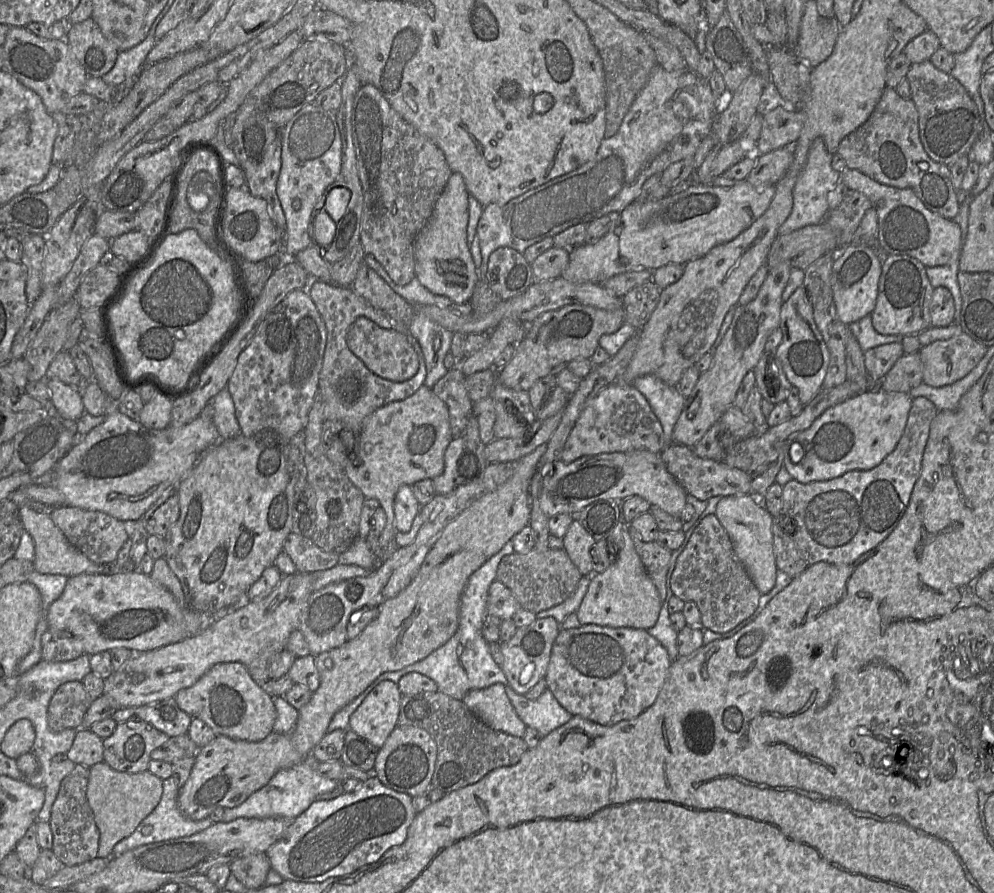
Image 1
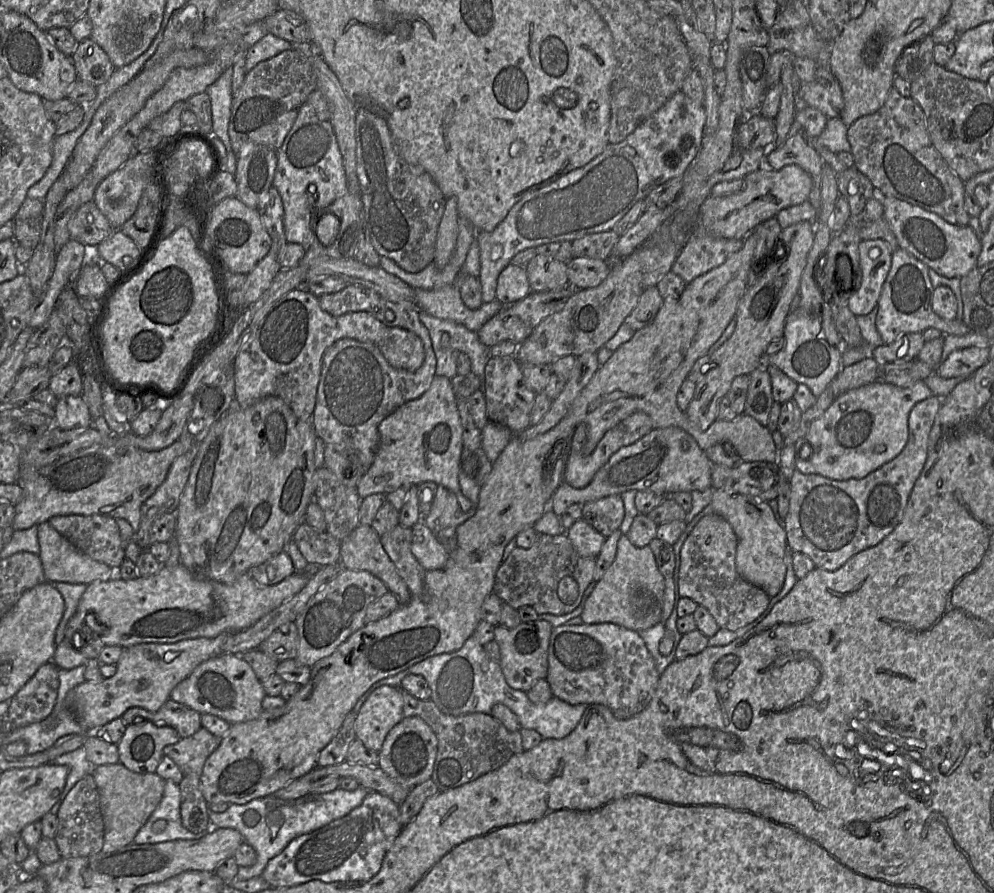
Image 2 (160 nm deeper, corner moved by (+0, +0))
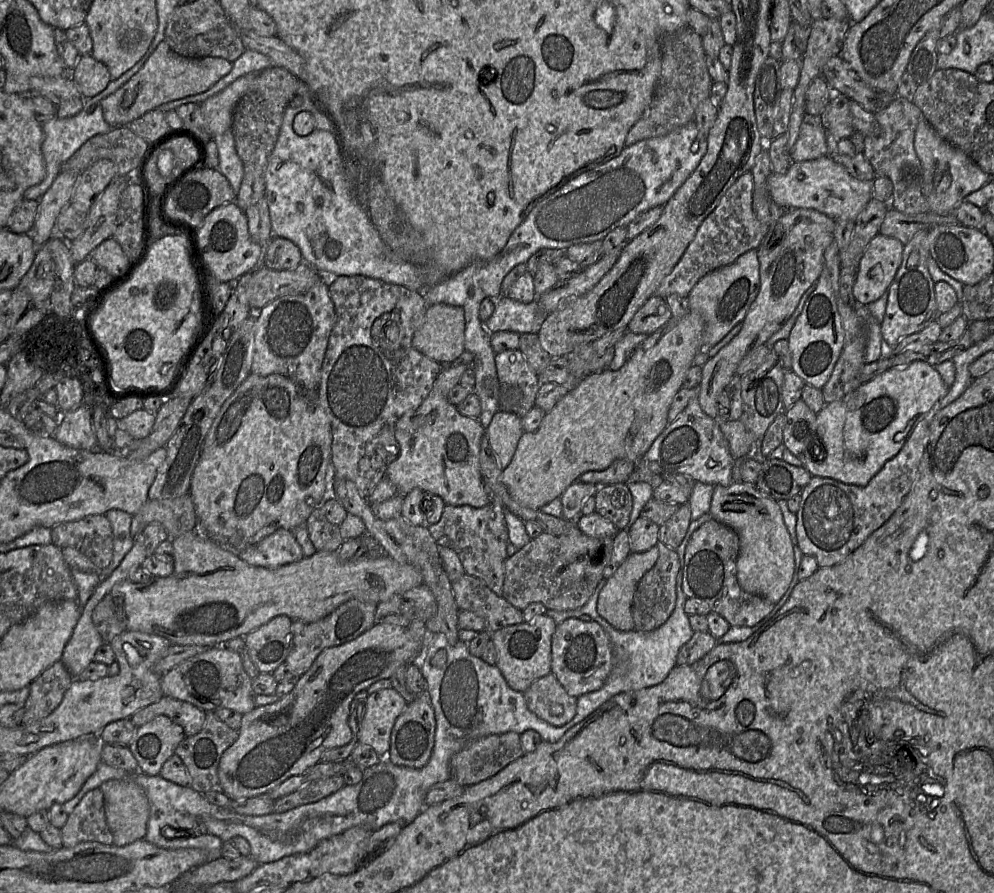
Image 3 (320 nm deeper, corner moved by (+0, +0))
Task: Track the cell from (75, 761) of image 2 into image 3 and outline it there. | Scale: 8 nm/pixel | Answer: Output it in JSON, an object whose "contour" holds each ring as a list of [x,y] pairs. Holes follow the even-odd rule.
{"contour":[[[101,761],[96,771],[86,780],[80,791],[72,799],[62,805],[63,810],[67,814],[70,814],[88,791],[100,788],[105,781],[122,779],[133,780],[145,792],[149,800],[150,816],[147,824],[147,832],[144,837],[147,842],[157,847],[170,850],[181,848],[201,849],[206,854],[206,863],[221,857],[223,841],[215,835],[204,834],[201,836],[176,837],[178,830],[189,831],[194,827],[196,822],[196,816],[193,816],[194,809],[207,808],[204,804],[204,801],[206,802],[207,799],[203,794],[198,793],[193,788],[180,786],[164,779],[160,775],[148,776],[142,772],[128,773]]]}

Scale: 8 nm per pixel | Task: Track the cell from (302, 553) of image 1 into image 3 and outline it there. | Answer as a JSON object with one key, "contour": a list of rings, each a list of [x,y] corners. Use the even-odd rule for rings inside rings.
{"contour":[[[320,506],[310,514],[305,526],[317,552],[337,552],[345,541],[340,534],[340,527],[327,521]]]}

